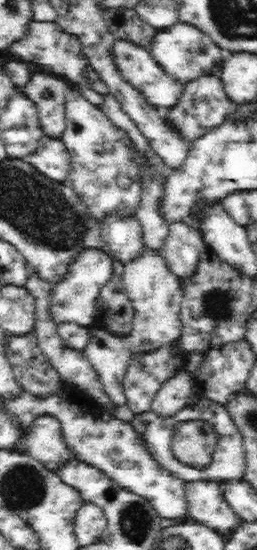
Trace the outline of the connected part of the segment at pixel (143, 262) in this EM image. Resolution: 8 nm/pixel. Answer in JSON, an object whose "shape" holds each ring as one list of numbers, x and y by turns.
{"shape":[[144,245,141,252,129,259,121,269,123,289,134,310,131,334,119,337,105,330,103,326,92,325,89,329,91,341,84,349,85,354,103,381,105,393,117,403,117,406,127,402,122,387,122,379,129,368,129,362,141,354,169,346,181,338,182,322,180,308,183,300,182,282,173,273,162,251]]}

